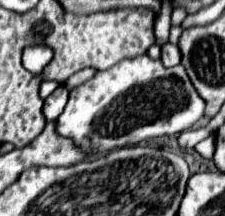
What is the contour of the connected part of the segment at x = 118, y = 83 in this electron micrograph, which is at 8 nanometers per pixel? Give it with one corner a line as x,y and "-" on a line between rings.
148,55
124,59
90,81
70,91
64,113
58,117
58,133
72,137
82,149
98,155
144,139
178,135
204,117
206,103
194,89
184,65
164,67

